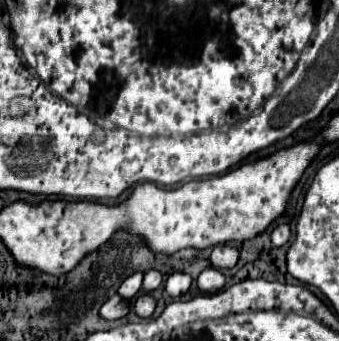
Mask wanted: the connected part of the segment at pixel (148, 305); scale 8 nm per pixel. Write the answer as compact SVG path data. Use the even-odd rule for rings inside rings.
M142 293L138 295L136 303L134 303L134 311L138 317L150 317L156 309L156 299L150 293Z

